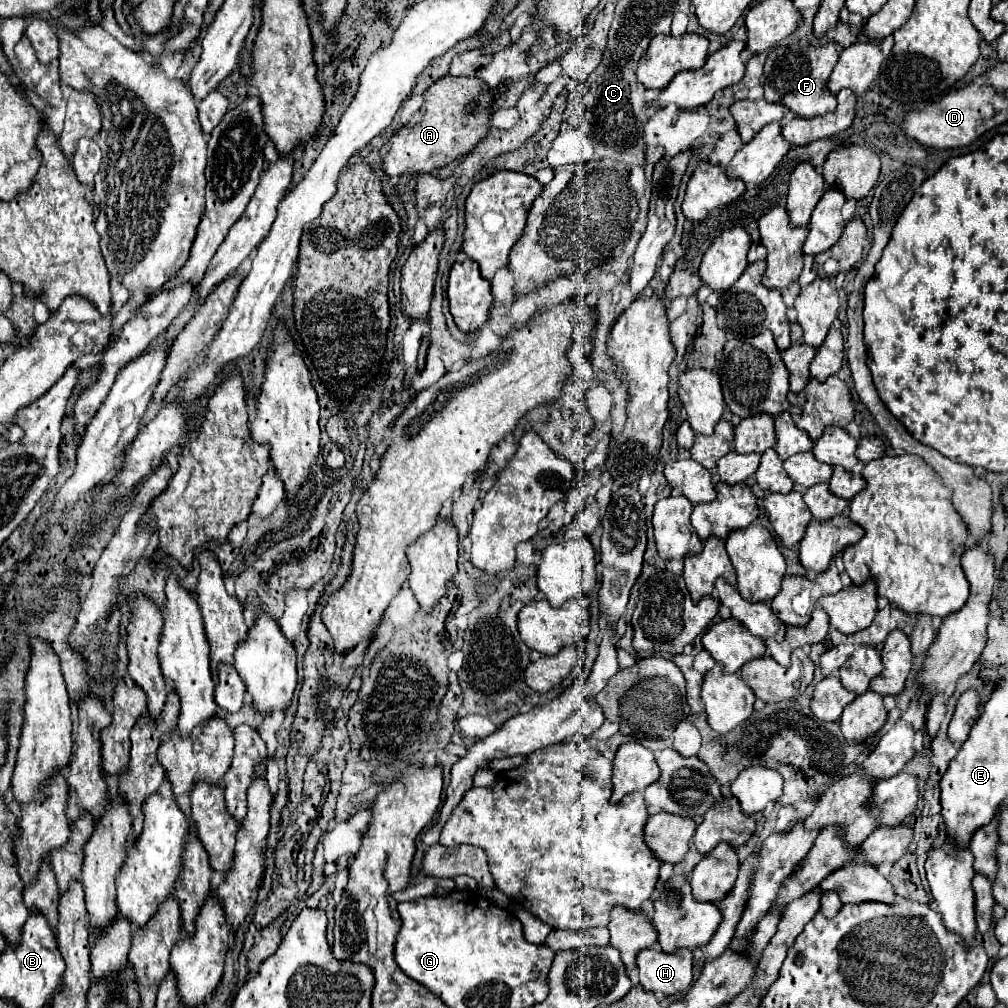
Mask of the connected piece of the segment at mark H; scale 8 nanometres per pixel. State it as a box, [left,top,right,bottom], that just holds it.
[636,948,692,996]

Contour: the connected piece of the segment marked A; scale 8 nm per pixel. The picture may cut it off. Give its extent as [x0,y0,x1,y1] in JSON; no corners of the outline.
[382,76,492,176]

